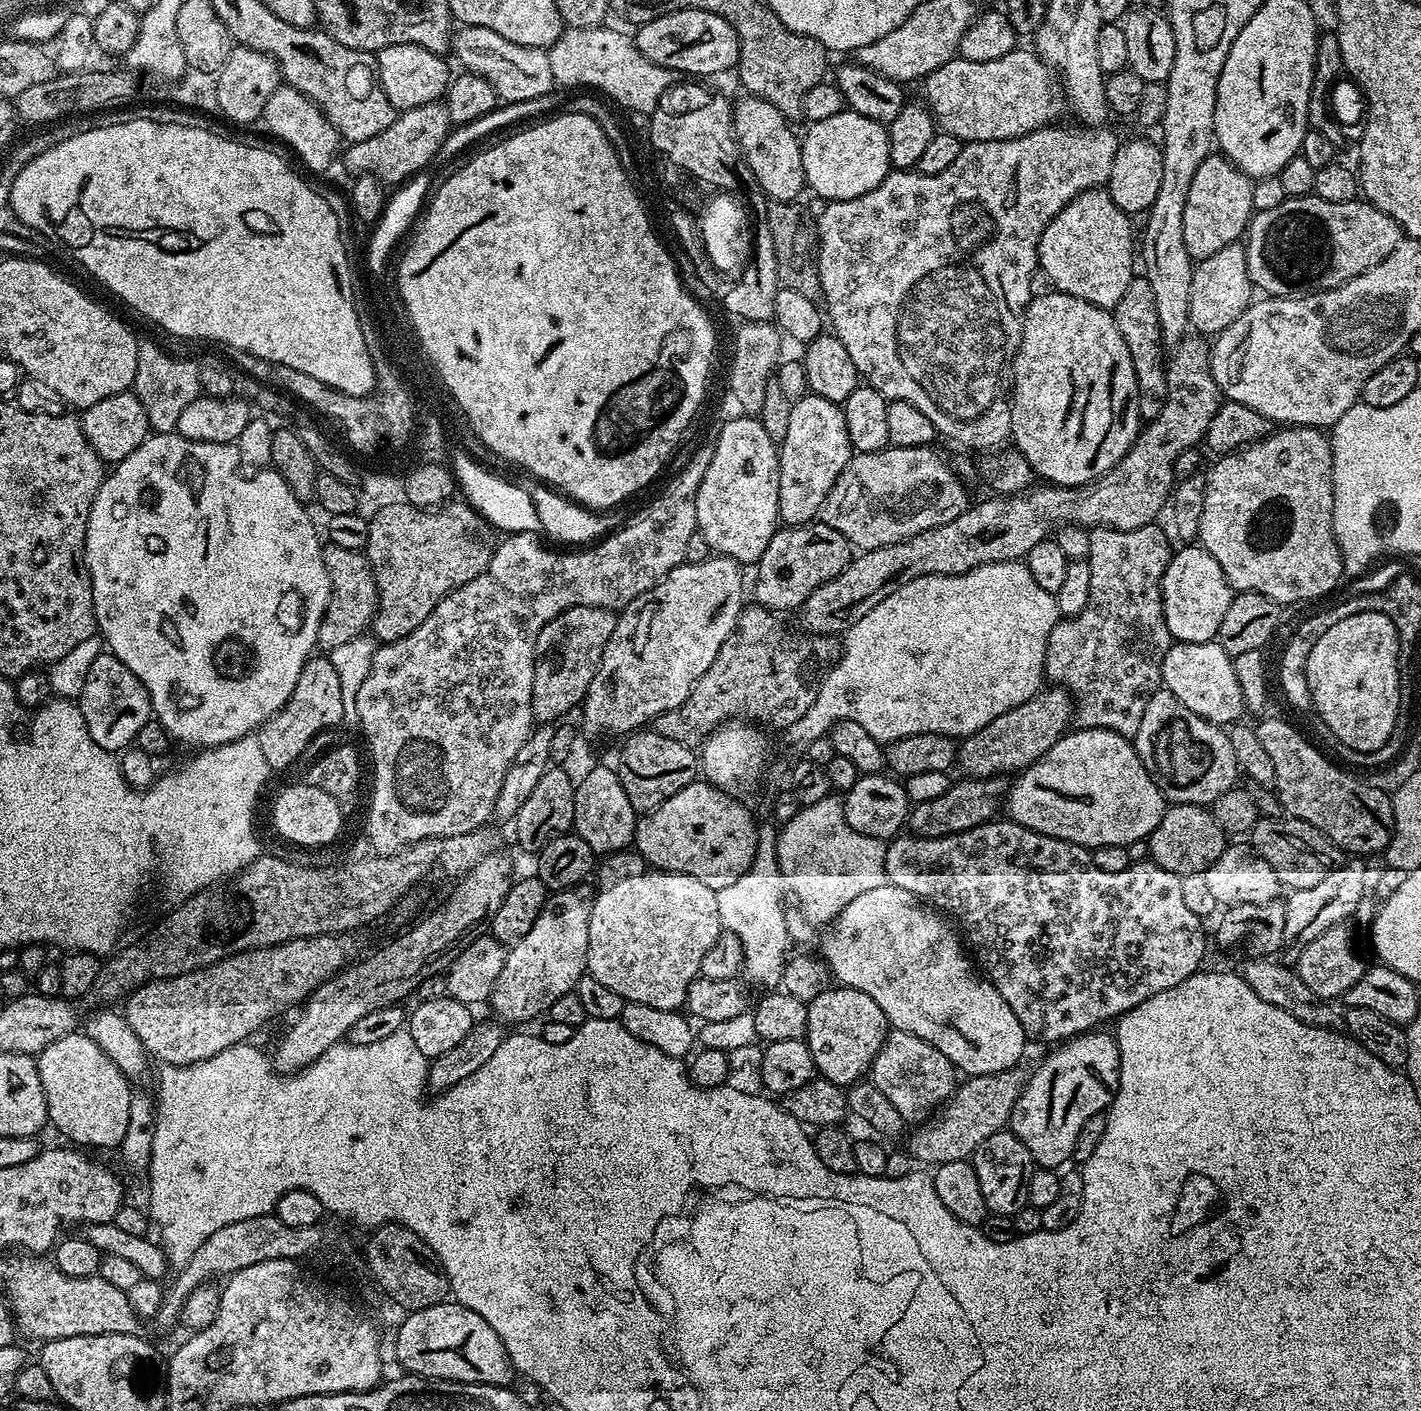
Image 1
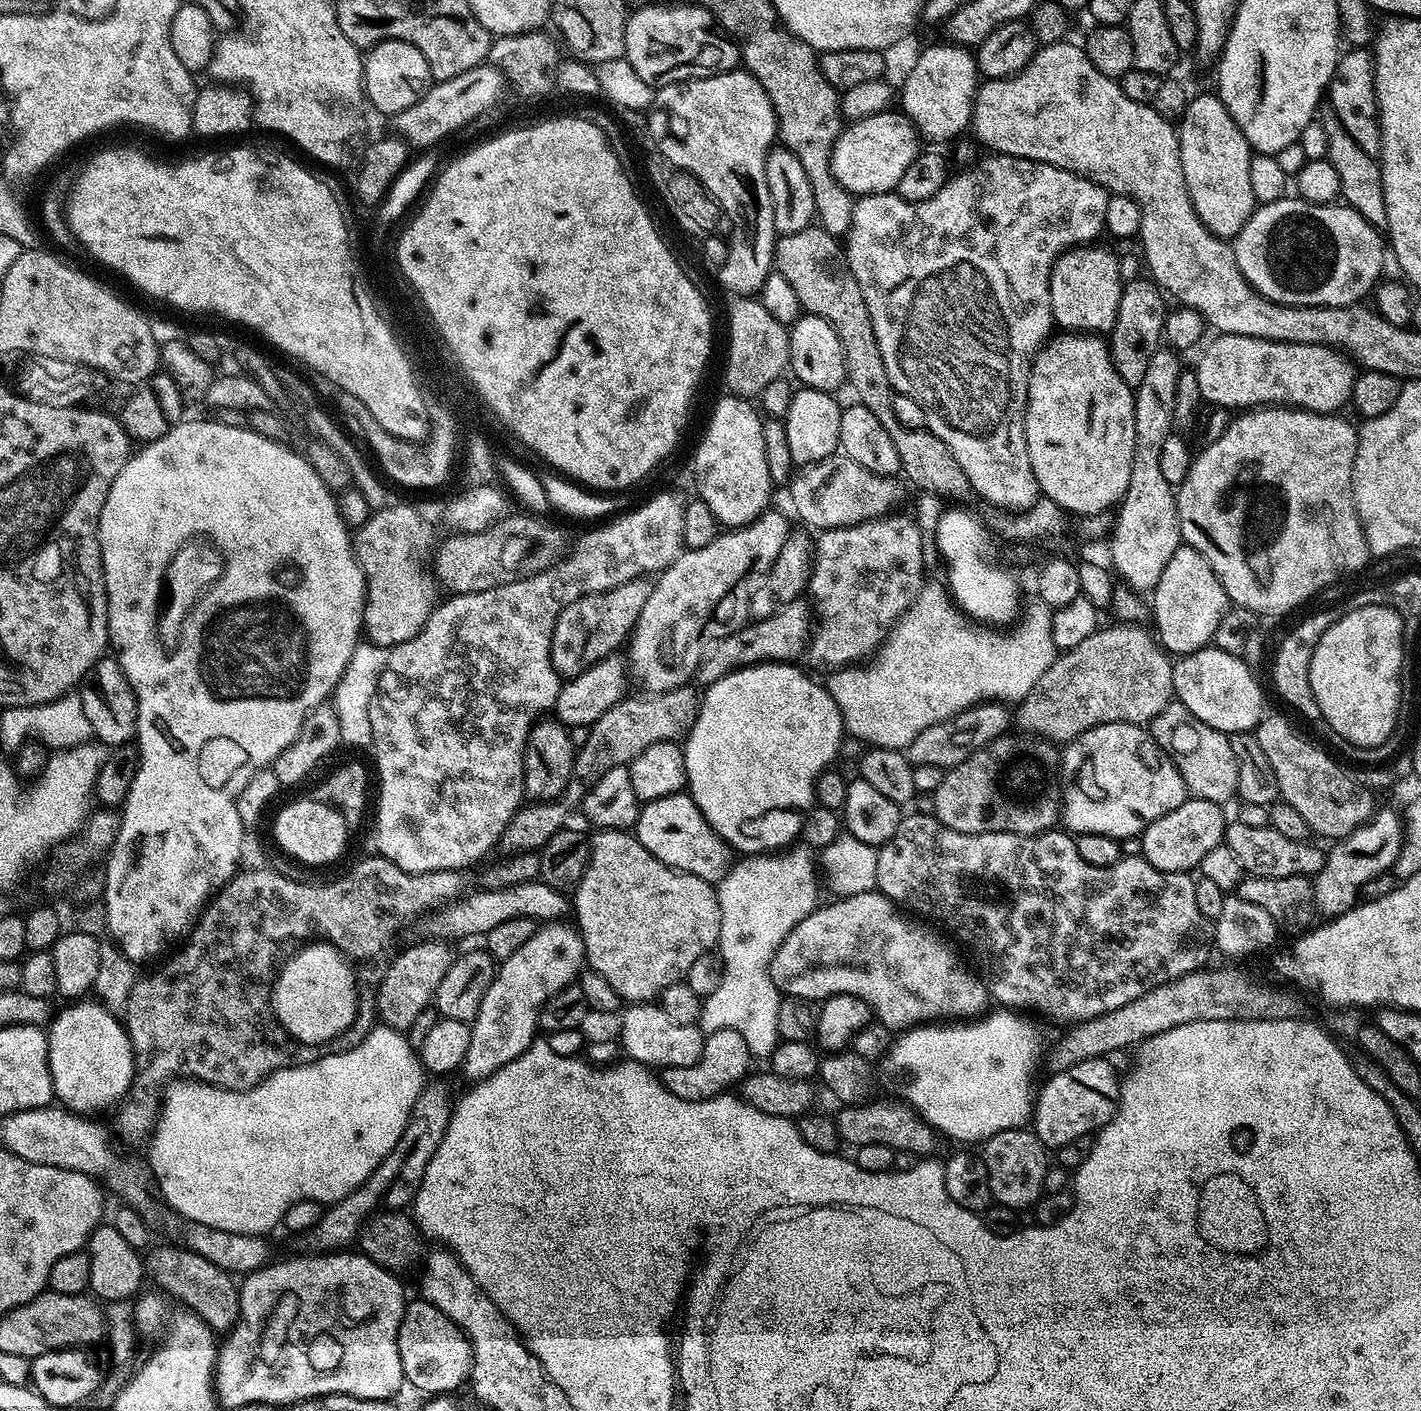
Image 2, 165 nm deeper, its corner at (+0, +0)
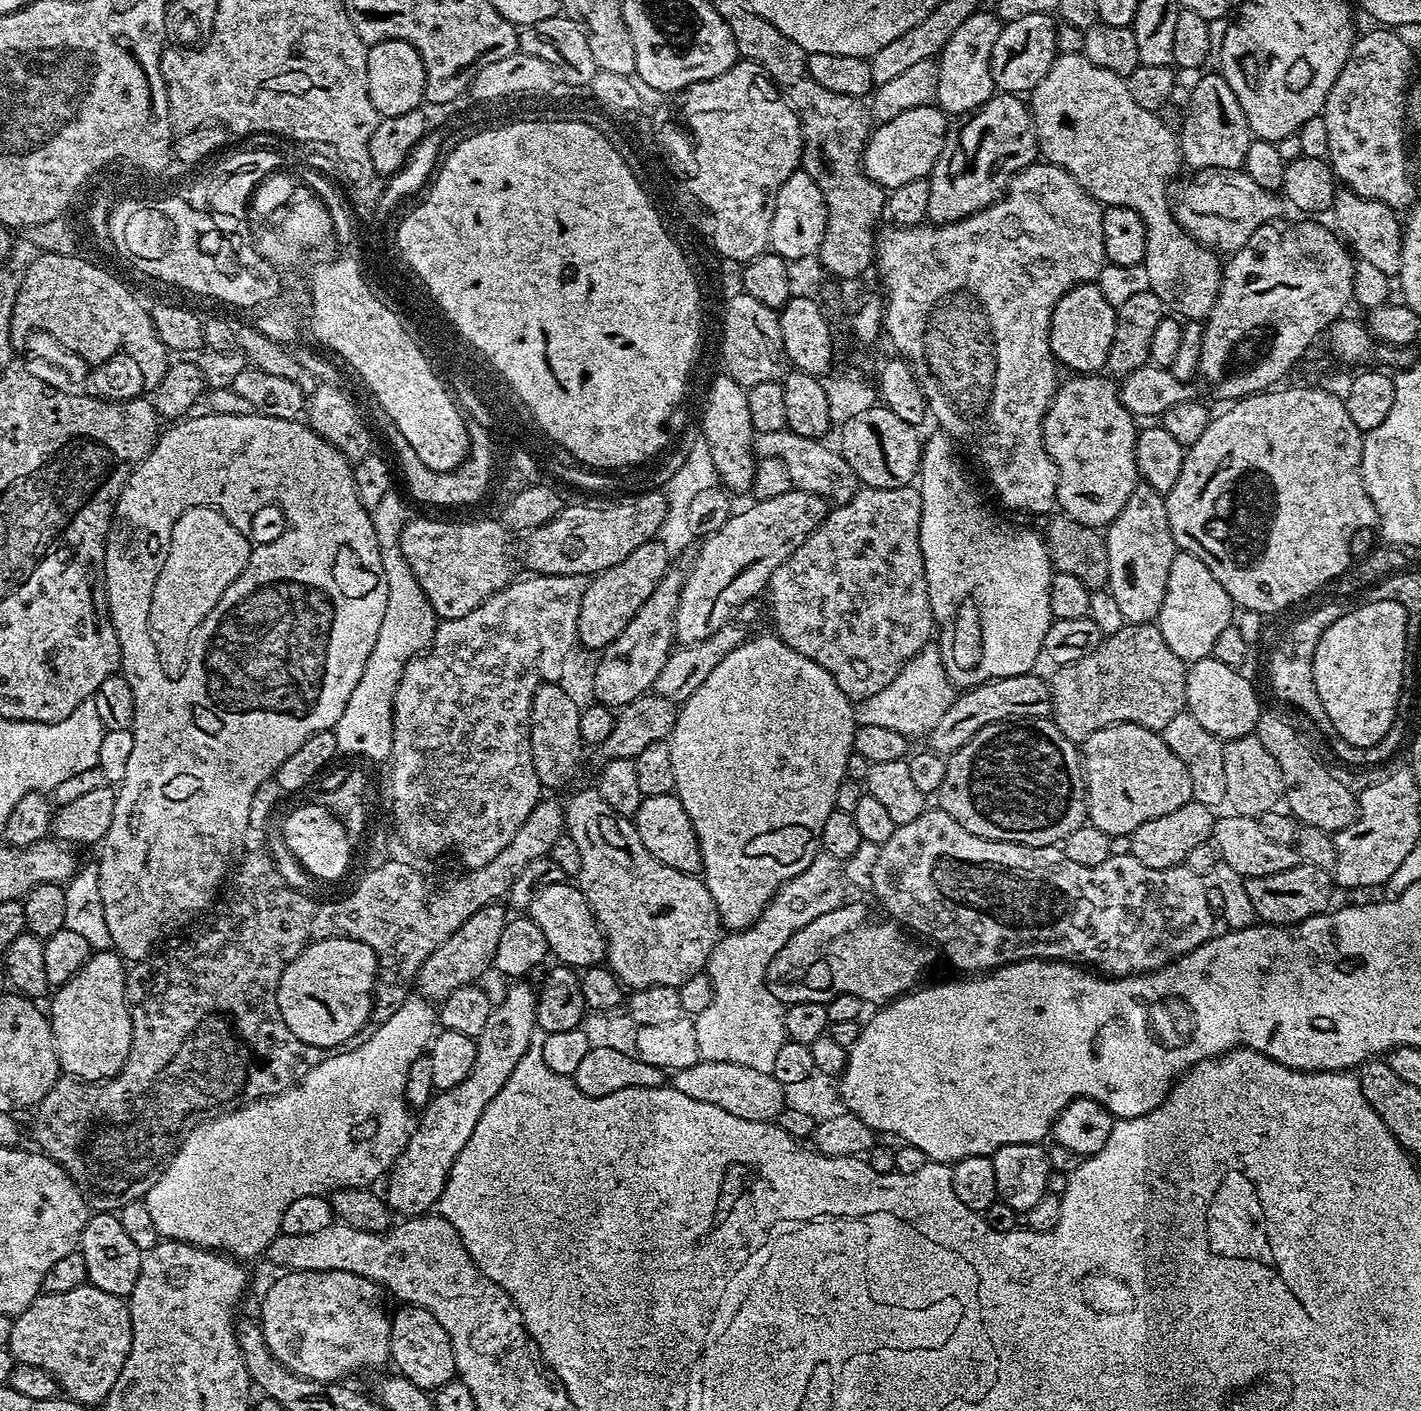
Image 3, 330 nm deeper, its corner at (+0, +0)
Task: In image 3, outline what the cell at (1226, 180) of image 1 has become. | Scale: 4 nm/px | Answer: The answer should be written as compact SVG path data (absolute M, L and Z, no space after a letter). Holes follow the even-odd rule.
M1215 75L1204 76L1197 84L1191 85L1190 114L1186 114L1186 122L1178 129L1180 154L1183 163L1187 167L1189 164L1192 170L1243 169L1246 150L1254 137L1246 122L1246 114L1242 114L1242 106L1238 106L1238 98L1234 98L1234 90L1230 90L1223 75Z

